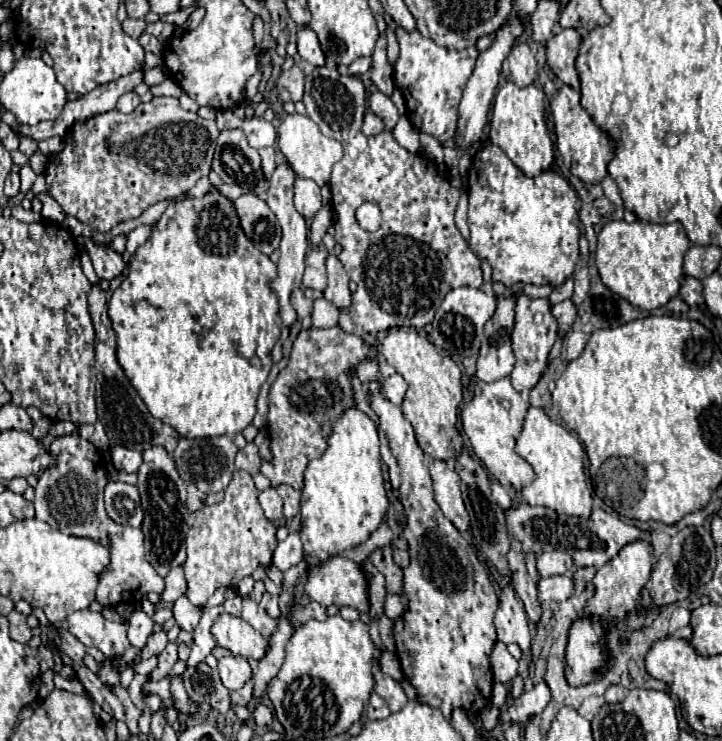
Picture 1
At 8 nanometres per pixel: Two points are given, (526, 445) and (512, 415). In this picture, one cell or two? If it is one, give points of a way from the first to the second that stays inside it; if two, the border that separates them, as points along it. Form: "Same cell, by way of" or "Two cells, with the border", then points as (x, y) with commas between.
Two cells, with the border (519, 493), (526, 485), (529, 485), (536, 479), (532, 466), (514, 451), (528, 406)

